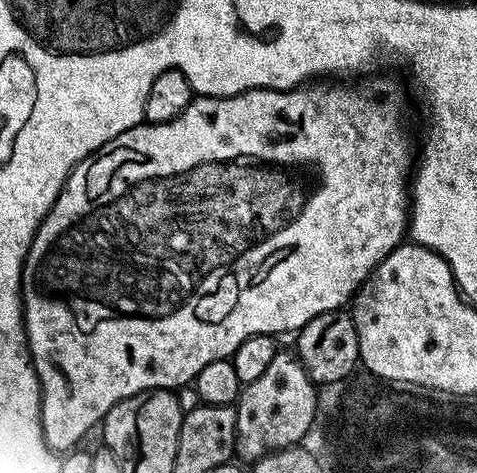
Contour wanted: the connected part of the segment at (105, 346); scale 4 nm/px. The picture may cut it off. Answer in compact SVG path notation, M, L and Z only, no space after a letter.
M369 79L362 87L328 87L328 82L313 81L308 85L295 87L291 91L270 91L258 89L256 91L242 91L239 95L228 97L194 97L175 117L166 123L147 123L142 121L138 127L130 131L119 133L101 148L99 154L93 158L87 158L81 162L65 183L65 188L59 193L59 197L51 205L51 209L45 215L45 220L39 225L39 229L33 238L33 244L29 246L29 252L25 258L25 264L21 270L21 305L25 312L25 336L29 342L29 356L33 358L33 368L37 370L37 380L41 382L41 424L47 445L55 452L69 453L78 446L77 443L89 430L96 428L104 420L105 414L116 403L127 397L137 395L141 391L150 389L178 389L184 383L192 384L203 365L211 365L211 361L229 359L247 341L247 337L256 335L284 336L284 331L296 333L300 331L307 321L319 317L319 313L328 311L340 311L357 294L361 284L368 279L369 274L377 268L386 257L400 247L407 235L407 224L411 214L411 191L407 184L411 179L411 163L409 167L409 135L401 124L401 95L397 87L389 79Z

